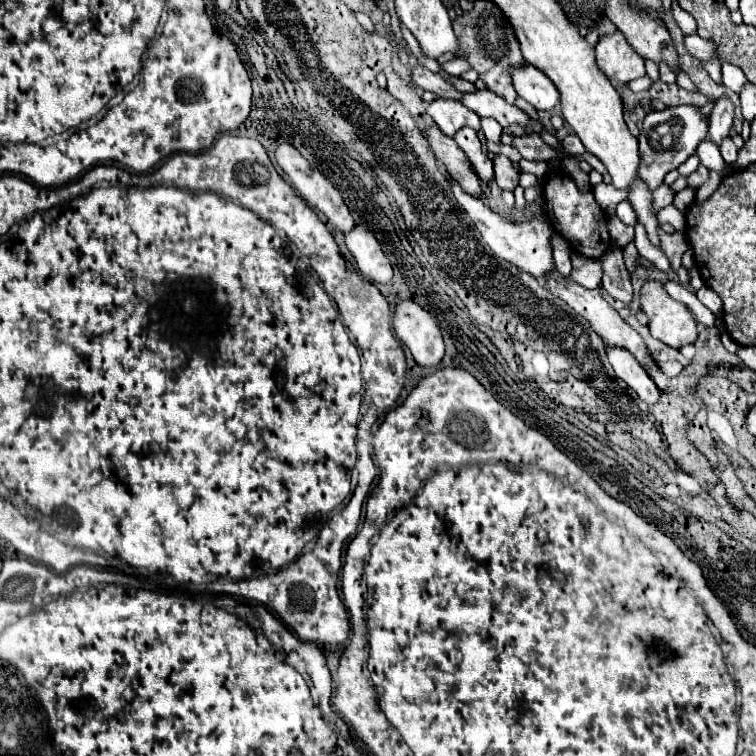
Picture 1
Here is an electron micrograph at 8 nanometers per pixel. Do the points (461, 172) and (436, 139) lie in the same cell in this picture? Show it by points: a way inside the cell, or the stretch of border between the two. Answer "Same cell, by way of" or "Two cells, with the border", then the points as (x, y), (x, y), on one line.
Same cell, by way of (448, 156)

